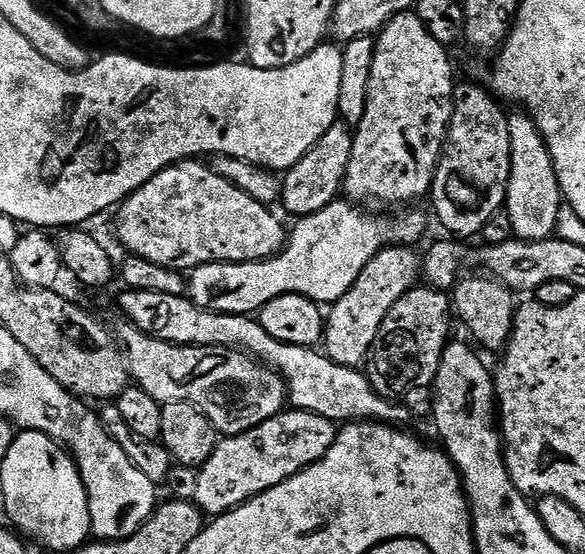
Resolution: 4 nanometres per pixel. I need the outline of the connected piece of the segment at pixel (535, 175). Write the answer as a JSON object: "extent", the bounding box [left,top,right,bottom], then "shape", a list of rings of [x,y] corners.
{"extent":[506,110,562,240],"shape":[[[516,110],[508,116],[510,130],[510,186],[506,211],[512,235],[517,240],[551,240],[556,231],[562,203],[560,183],[550,158],[550,150],[531,116]]]}

